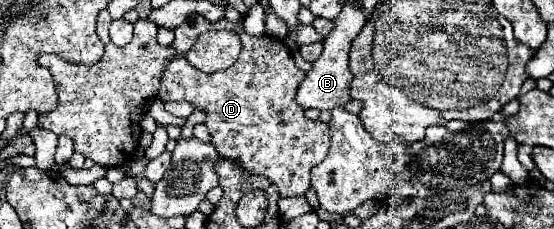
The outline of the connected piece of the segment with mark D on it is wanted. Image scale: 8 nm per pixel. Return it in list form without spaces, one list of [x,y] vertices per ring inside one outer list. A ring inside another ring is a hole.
[[[191,16],[173,32],[173,48],[179,58],[163,70],[159,98],[163,102],[187,100],[195,104],[195,108],[203,108],[207,112],[205,124],[211,132],[211,142],[223,158],[235,158],[249,170],[255,170],[255,174],[271,178],[281,196],[303,196],[309,190],[311,168],[327,156],[329,128],[321,120],[307,120],[303,108],[295,104],[293,96],[299,82],[305,78],[305,72],[297,70],[291,52],[275,38],[249,36],[241,24],[227,20],[213,24],[201,16]],[[209,30],[231,30],[239,34],[243,48],[231,68],[203,74],[181,56]]]

